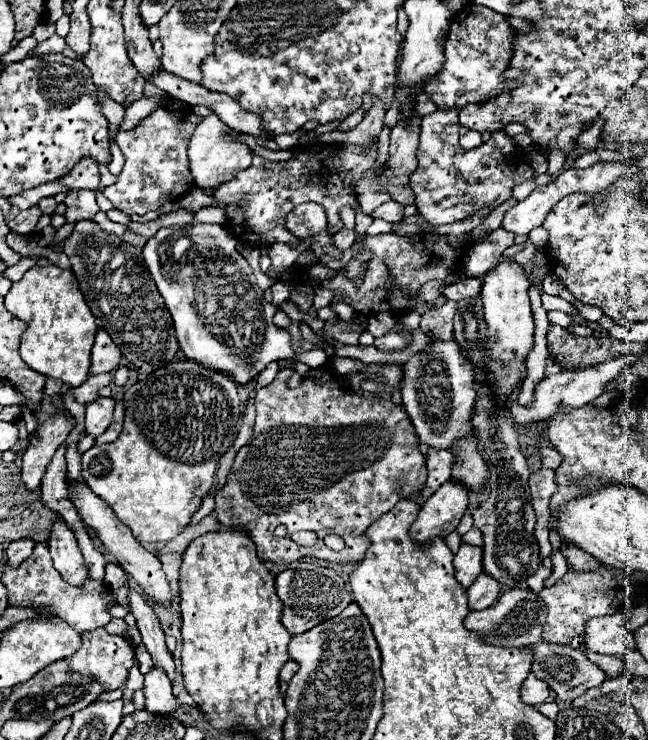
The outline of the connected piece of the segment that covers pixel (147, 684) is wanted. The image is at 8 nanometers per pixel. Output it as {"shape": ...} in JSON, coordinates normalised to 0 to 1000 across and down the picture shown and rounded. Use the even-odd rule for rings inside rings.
{"shape":[[[235,904],[222,918],[222,939],[225,958],[235,964],[259,966],[272,958],[272,942],[265,939],[265,923],[256,915],[253,904]]]}

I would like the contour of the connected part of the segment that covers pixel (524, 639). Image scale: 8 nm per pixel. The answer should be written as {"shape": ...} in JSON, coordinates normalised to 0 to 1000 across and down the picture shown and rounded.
{"shape":[[[787,796],[775,801],[759,820],[747,826],[725,826],[725,831],[716,834],[716,847],[738,855],[750,869],[759,869],[769,874],[815,874],[836,864],[836,847],[840,847],[843,831],[843,820],[824,799]]]}

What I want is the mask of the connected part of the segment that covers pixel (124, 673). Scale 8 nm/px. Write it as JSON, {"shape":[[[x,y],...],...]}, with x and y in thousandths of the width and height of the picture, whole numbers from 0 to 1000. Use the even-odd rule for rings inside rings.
{"shape":[[[145,850],[145,853],[127,855],[127,874],[111,888],[105,888],[105,896],[108,896],[111,907],[120,907],[133,915],[148,915],[148,920],[157,923],[167,934],[194,923],[204,893],[207,893],[204,872],[191,861],[170,858],[160,850]]]}

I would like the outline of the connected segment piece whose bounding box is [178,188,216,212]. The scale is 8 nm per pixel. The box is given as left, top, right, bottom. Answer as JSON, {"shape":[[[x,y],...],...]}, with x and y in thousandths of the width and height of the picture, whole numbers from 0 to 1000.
{"shape":[[[307,254],[298,255],[275,270],[279,281],[295,281],[302,286],[313,280],[327,278],[332,272],[327,264],[323,265]]]}

